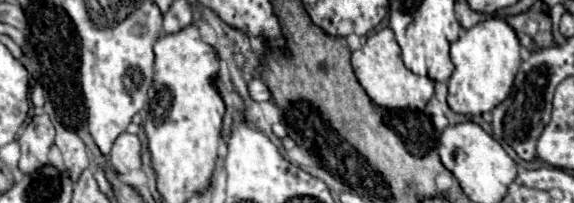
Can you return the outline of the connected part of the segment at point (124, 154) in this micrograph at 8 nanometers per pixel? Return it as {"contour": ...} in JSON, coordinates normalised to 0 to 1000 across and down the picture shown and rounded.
{"contour":[[[213,650],[199,709],[195,709],[195,749],[192,749],[192,808],[202,847],[223,847],[223,837],[244,837],[244,690],[233,660]]]}

